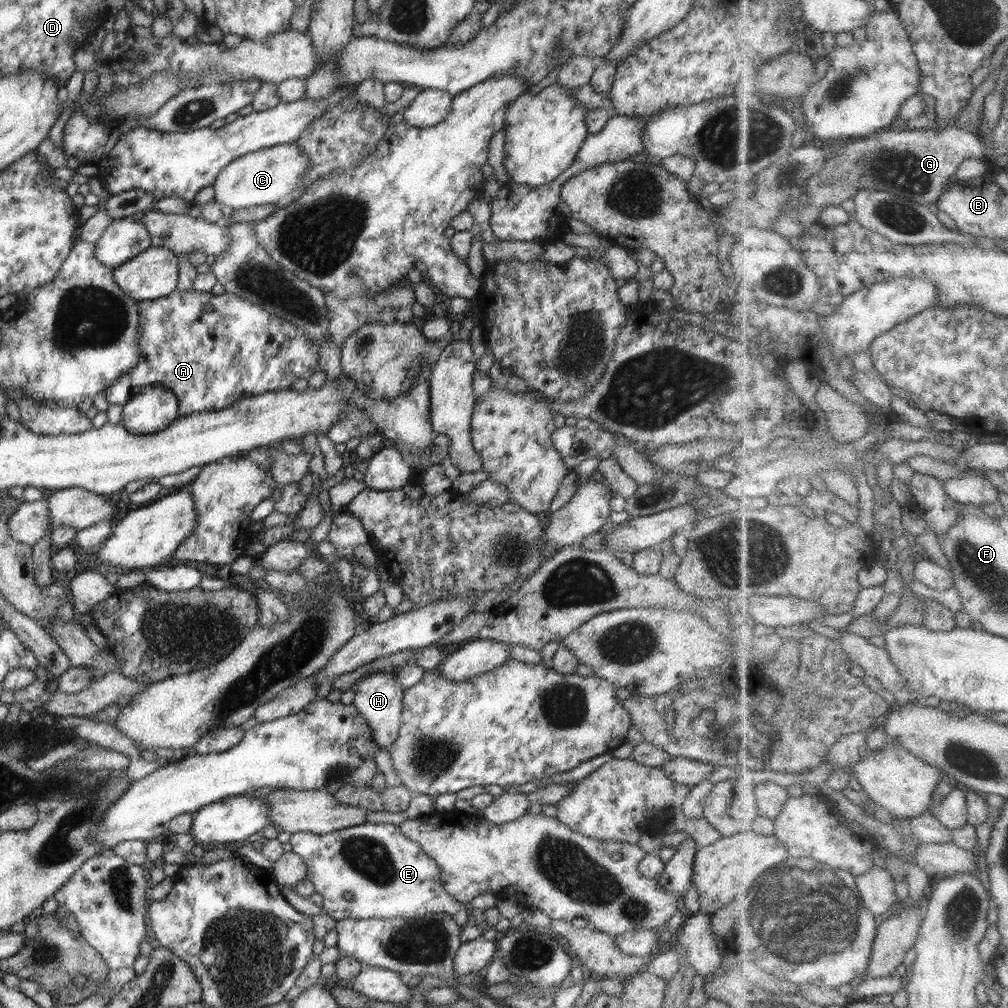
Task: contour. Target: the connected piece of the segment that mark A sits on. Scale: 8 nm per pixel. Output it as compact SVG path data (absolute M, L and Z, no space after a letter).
M176 288L166 298L138 300L137 306L141 315L138 334L140 358L136 360L136 366L126 370L118 380L105 388L104 393L110 404L124 406L140 390L160 385L178 397L178 416L188 416L228 408L244 397L291 388L296 378L308 380L315 372L320 371L318 350L300 328L235 294L224 292L215 295L194 290L184 292Z

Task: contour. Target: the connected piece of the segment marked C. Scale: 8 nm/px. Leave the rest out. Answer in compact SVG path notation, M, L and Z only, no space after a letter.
M296 142L271 146L267 149L249 152L220 171L214 186L214 202L229 206L234 212L256 206L283 204L292 200L295 190L305 180L308 159Z

